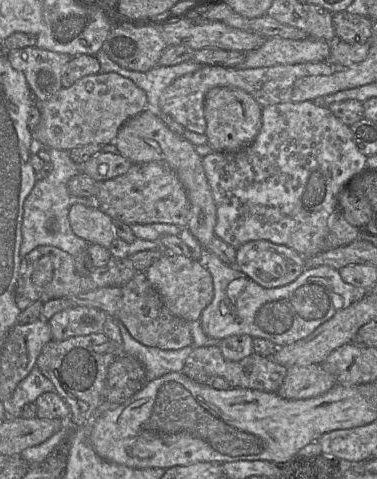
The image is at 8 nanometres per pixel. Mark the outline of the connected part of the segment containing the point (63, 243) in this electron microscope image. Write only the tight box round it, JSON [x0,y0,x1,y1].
[20,148,95,258]

